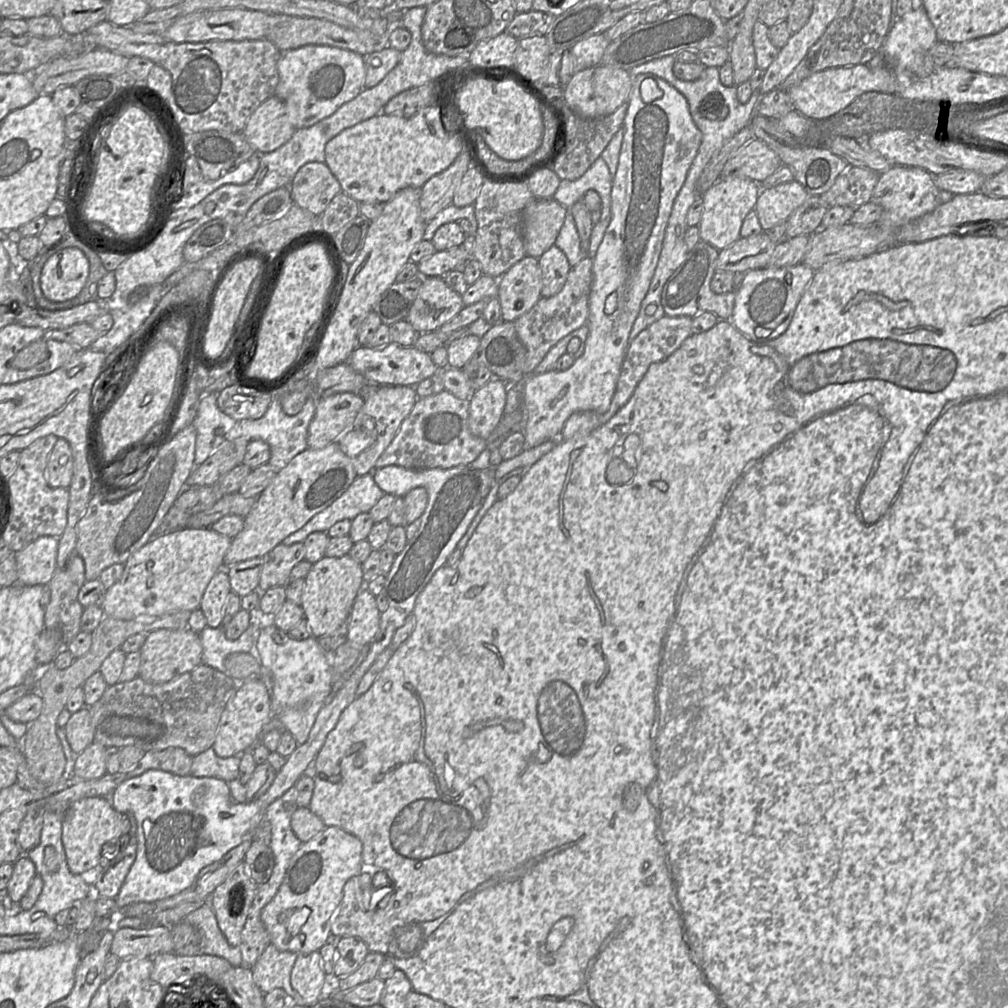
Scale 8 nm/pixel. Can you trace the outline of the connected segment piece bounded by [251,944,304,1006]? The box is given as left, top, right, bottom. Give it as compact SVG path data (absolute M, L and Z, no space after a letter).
M269 944L251 971L255 984L264 994L280 988L289 997L289 1005L304 1006L303 998L293 990L290 983L290 974L297 955L293 952L279 951Z

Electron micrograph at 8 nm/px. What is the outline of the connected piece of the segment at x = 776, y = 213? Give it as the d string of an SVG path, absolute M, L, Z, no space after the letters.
M796 180L761 189L754 210L762 229L768 231L777 224L787 221L791 213L808 197L805 189Z

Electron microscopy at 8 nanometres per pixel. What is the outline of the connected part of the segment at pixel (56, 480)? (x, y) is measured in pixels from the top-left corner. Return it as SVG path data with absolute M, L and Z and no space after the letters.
M58 438L47 462L47 481L52 488L68 489L74 472L74 458L69 442Z

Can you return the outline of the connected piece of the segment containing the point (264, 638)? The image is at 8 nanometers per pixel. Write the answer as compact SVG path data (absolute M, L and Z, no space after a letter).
M266 620L261 622L255 650L261 658L264 669L270 672L273 679L273 685L270 689L272 717L277 719L281 730L290 732L296 743L301 745L307 740L319 711L331 693L331 669L328 654L323 652L317 638L310 636L304 640L295 640L288 633Z

